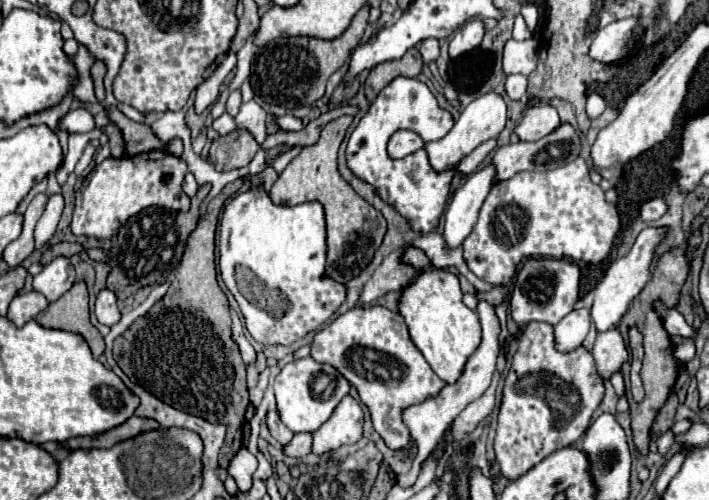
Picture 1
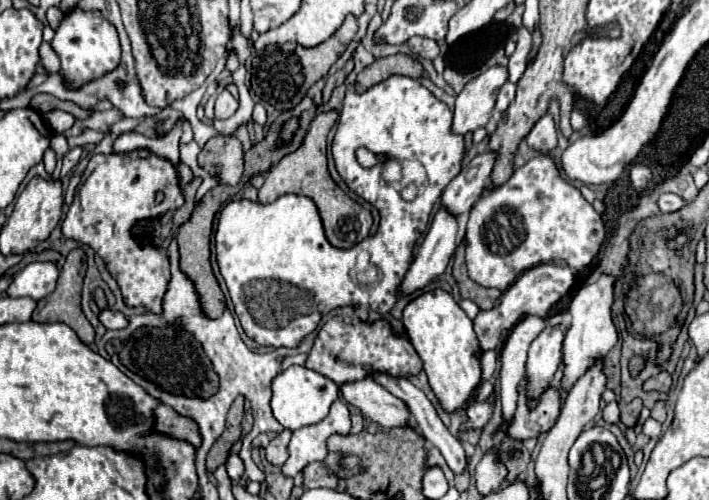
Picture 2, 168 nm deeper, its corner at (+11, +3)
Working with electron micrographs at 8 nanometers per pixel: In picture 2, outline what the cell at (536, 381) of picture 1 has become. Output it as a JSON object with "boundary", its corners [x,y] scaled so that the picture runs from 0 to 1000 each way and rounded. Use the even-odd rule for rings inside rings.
{"boundary":[[[740,760],[732,772],[732,808],[721,852],[709,848],[709,860],[724,880],[738,876],[757,876],[757,868],[772,864],[788,832],[788,780],[769,780],[760,796],[760,808],[755,820],[743,816],[743,788],[740,788]]]}

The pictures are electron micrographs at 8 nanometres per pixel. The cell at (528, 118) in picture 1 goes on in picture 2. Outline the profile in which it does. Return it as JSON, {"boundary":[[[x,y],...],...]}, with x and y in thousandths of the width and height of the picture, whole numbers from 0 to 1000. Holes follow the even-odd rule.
{"boundary":[[[769,228],[752,252],[752,260],[743,272],[743,288],[749,300],[763,304],[763,308],[774,308],[786,292],[786,264],[783,264],[783,244],[777,228]]]}

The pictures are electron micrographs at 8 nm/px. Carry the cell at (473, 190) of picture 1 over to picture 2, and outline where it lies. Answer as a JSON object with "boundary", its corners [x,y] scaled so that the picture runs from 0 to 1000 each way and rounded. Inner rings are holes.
{"boundary":[[[619,416],[577,544],[571,548],[571,560],[563,572],[563,588],[577,592],[588,580],[597,580],[608,560],[622,552],[642,496],[645,496],[645,436],[636,432],[628,416]]]}

